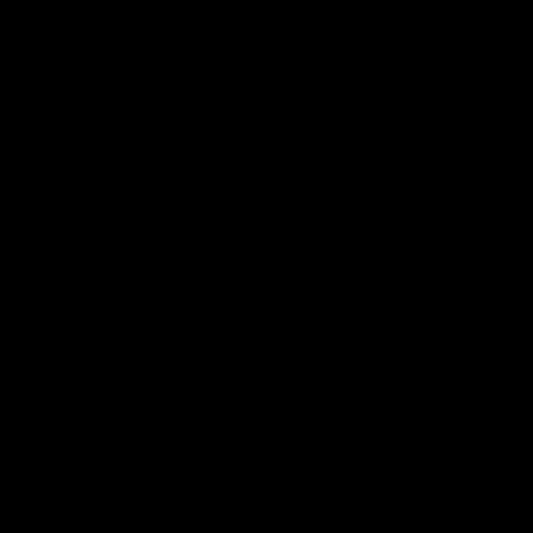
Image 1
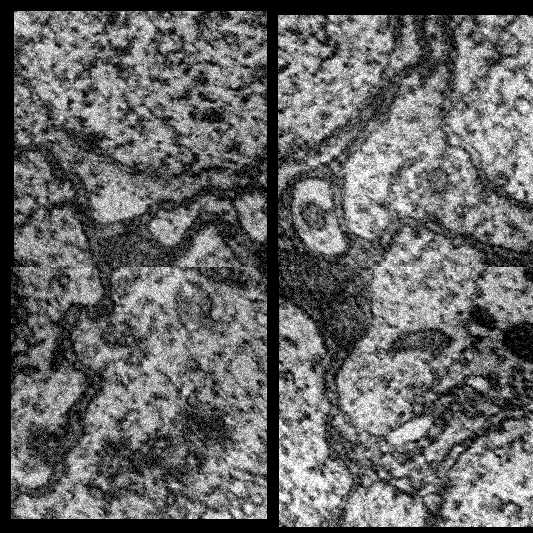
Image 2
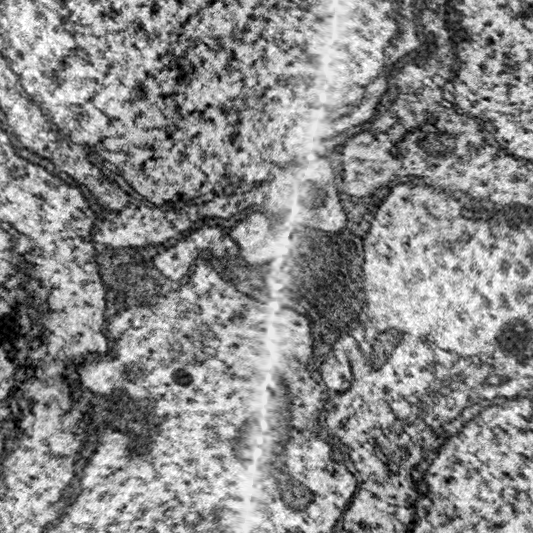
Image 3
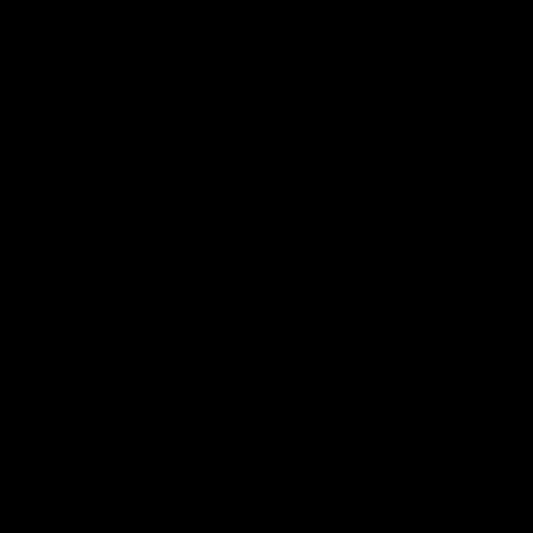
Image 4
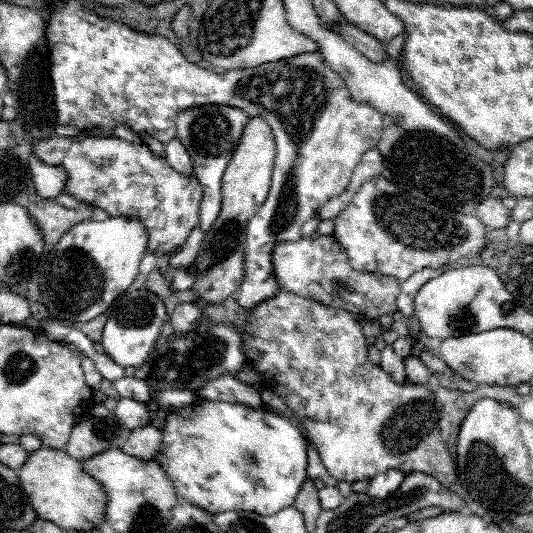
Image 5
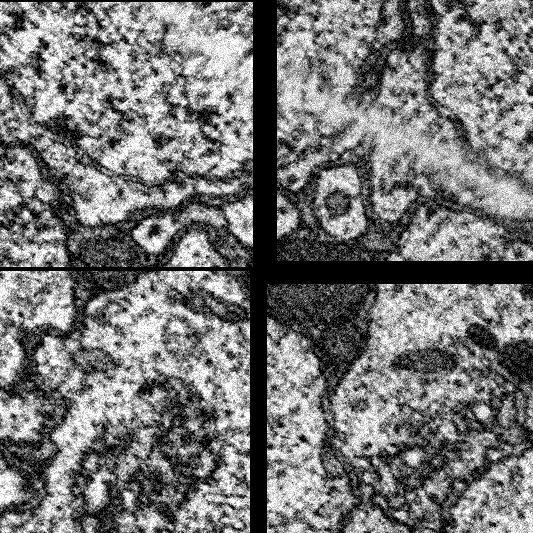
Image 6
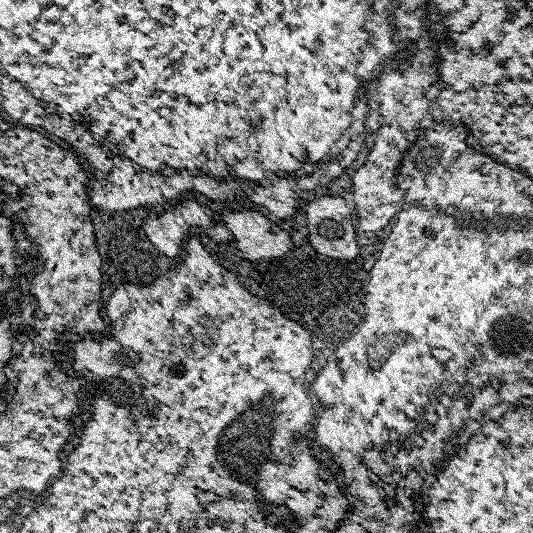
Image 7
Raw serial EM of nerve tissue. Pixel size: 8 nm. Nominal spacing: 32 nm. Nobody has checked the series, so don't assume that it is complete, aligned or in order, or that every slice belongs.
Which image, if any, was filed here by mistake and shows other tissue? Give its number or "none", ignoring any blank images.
5

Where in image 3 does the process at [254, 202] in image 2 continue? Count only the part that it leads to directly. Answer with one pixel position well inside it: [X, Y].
[261, 240]

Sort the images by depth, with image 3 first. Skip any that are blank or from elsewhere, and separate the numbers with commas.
3, 7, 2, 6

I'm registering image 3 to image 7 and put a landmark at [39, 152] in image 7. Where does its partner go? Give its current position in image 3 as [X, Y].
[43, 193]

